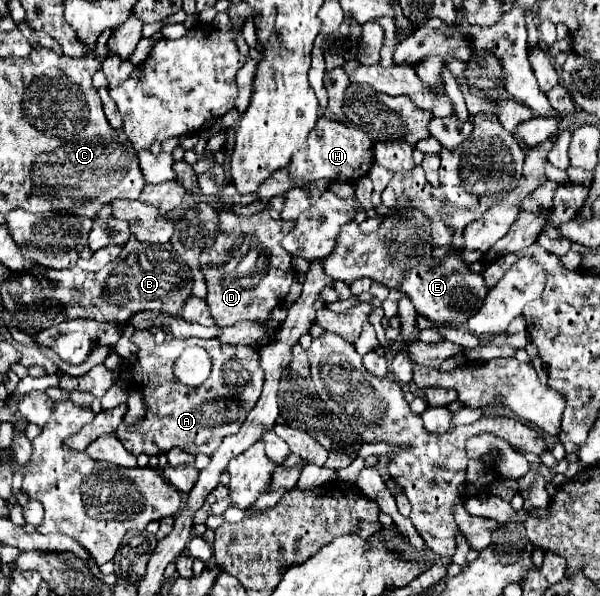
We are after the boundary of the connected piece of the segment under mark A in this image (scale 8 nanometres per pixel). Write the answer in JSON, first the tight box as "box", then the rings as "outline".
{"box":[113,329,263,455],"outline":[[[137,329],[133,333],[135,345],[139,347],[139,359],[137,363],[127,363],[127,371],[129,371],[129,381],[143,393],[143,403],[147,405],[147,413],[143,419],[135,421],[133,425],[127,425],[125,421],[113,431],[117,435],[117,439],[123,443],[123,447],[133,453],[133,455],[159,455],[159,453],[167,453],[173,447],[181,447],[191,455],[211,455],[223,441],[225,435],[233,435],[239,431],[239,427],[245,423],[245,417],[249,415],[249,411],[253,409],[253,405],[257,403],[257,399],[261,397],[261,389],[263,389],[263,369],[259,365],[259,357],[257,351],[253,349],[253,369],[249,373],[249,357],[247,353],[243,355],[235,355],[235,359],[229,357],[229,361],[225,359],[225,363],[213,363],[213,373],[211,377],[201,385],[201,387],[185,387],[179,381],[175,381],[175,377],[171,377],[171,369],[169,369],[169,361],[165,359],[163,351],[159,351],[155,347],[155,335],[149,329]]]}

